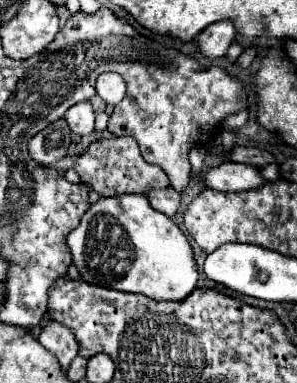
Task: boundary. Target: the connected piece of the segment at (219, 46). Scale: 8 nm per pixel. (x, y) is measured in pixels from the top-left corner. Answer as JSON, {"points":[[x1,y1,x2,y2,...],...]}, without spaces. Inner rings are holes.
{"points":[[229,19,211,23,207,29,203,29,197,35,201,53,205,57,221,57,221,55,225,55,233,39,235,39,235,25]]}

